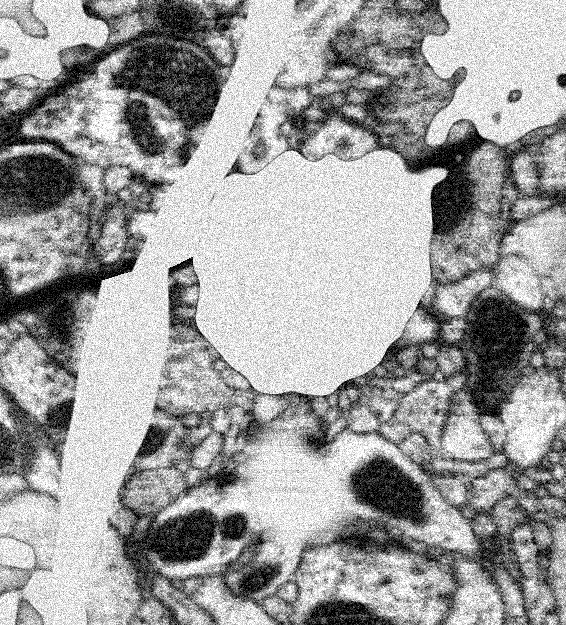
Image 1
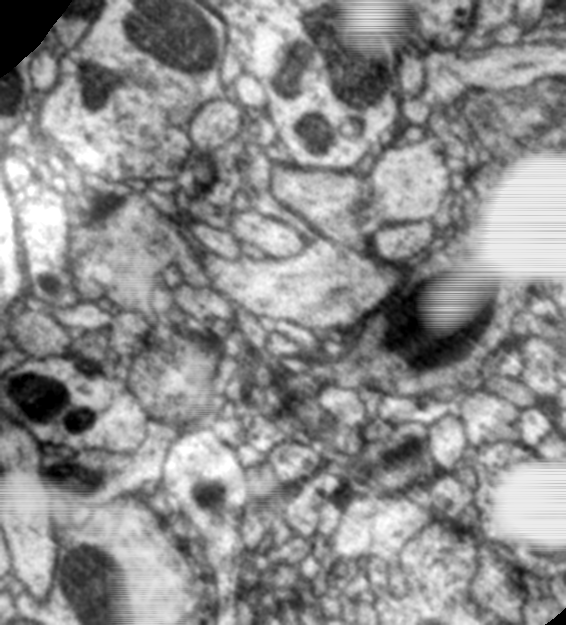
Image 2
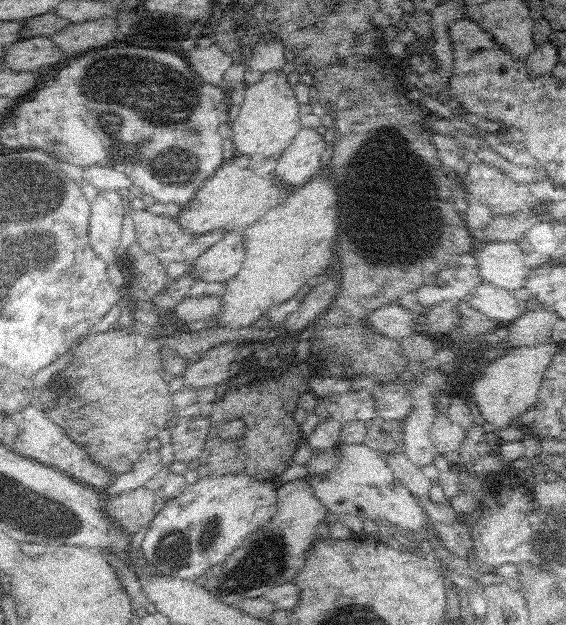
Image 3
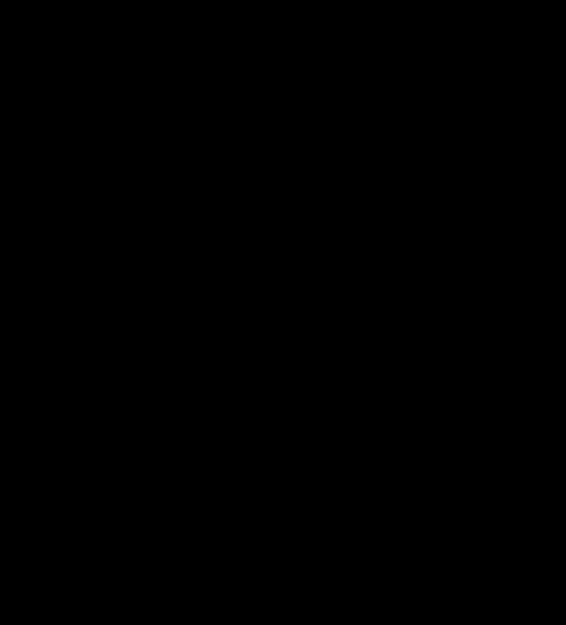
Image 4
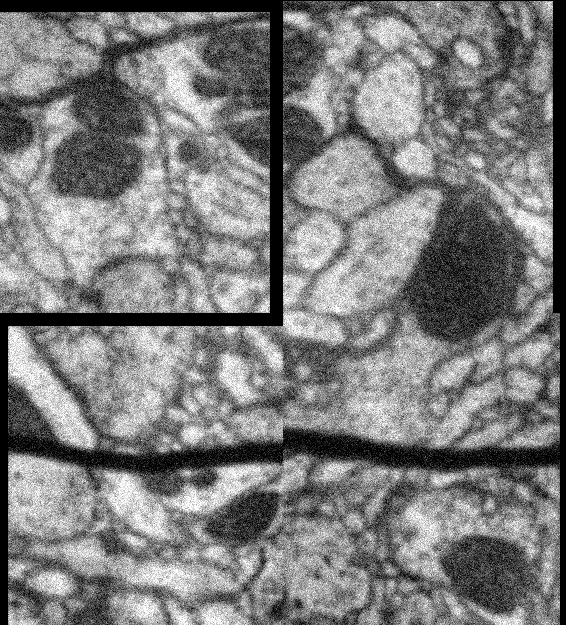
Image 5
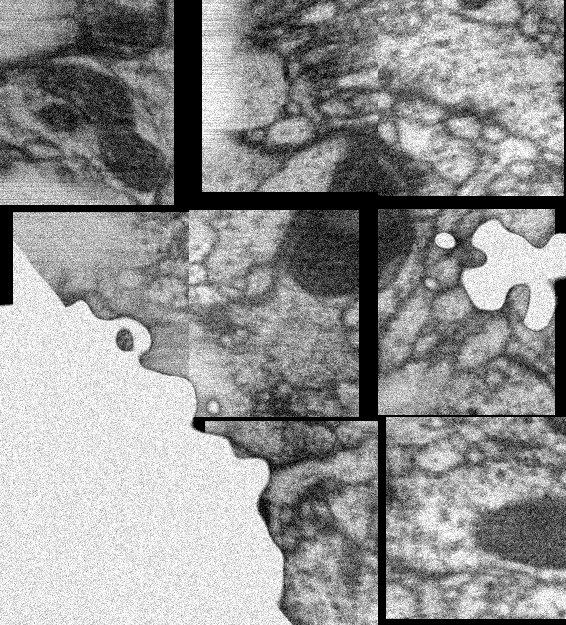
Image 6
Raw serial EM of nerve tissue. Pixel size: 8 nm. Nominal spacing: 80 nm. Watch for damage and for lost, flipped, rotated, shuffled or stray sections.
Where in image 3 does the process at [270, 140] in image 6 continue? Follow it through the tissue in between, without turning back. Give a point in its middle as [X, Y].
[300, 160]

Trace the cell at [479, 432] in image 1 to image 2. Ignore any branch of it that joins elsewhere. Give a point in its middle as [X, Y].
[302, 512]

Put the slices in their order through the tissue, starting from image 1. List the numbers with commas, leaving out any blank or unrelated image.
1, 2, 3, 5, 6

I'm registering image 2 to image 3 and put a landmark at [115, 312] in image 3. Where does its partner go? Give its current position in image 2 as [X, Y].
[173, 189]

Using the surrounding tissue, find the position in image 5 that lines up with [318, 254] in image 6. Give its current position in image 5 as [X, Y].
[441, 293]

